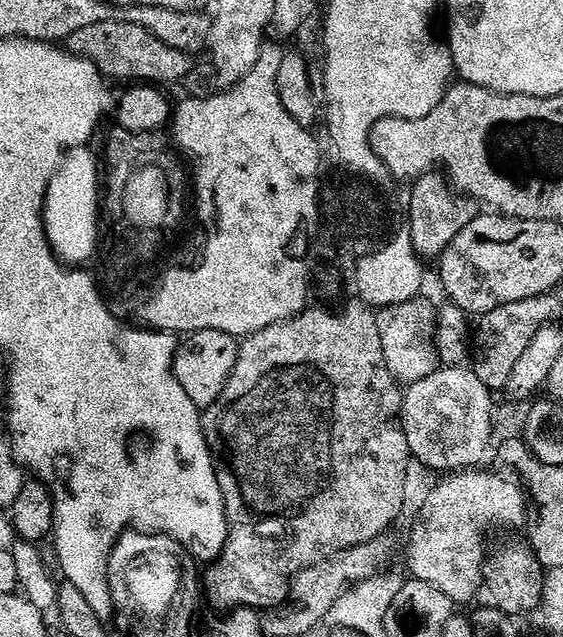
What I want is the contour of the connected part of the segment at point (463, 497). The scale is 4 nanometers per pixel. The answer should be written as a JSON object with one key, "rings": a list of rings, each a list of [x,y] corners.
{"rings":[[[469,467],[464,471],[453,471],[445,477],[425,498],[417,509],[417,518],[409,529],[409,546],[405,549],[405,561],[409,564],[408,576],[414,581],[431,583],[443,591],[455,603],[469,601],[483,585],[485,532],[496,525],[521,525],[527,521],[527,501],[516,480],[508,481],[497,473],[484,473],[481,467]]]}

